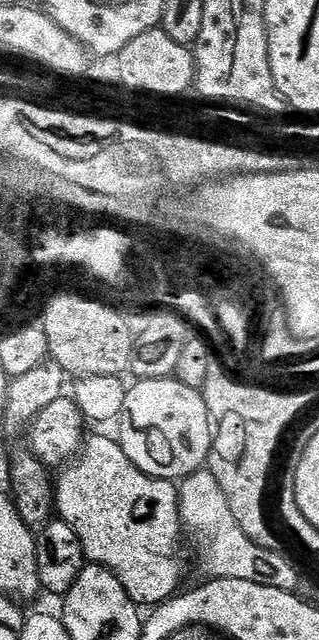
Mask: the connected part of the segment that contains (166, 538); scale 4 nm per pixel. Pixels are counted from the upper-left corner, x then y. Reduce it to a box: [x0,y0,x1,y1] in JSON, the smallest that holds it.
[55,435,180,606]

